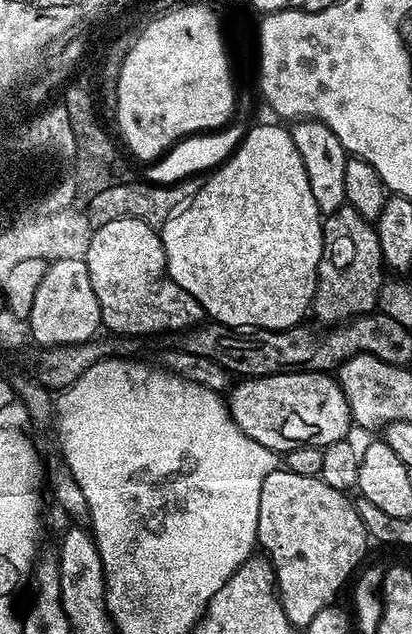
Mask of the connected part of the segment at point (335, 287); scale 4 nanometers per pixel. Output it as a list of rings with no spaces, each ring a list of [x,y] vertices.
[[[349,207],[338,208],[335,212],[326,213],[323,222],[323,257],[319,263],[319,273],[315,283],[315,297],[311,303],[311,312],[323,326],[338,326],[349,320],[356,320],[380,307],[383,289],[385,287],[385,265],[381,254],[381,242],[375,233],[372,221],[361,218],[357,210]]]

